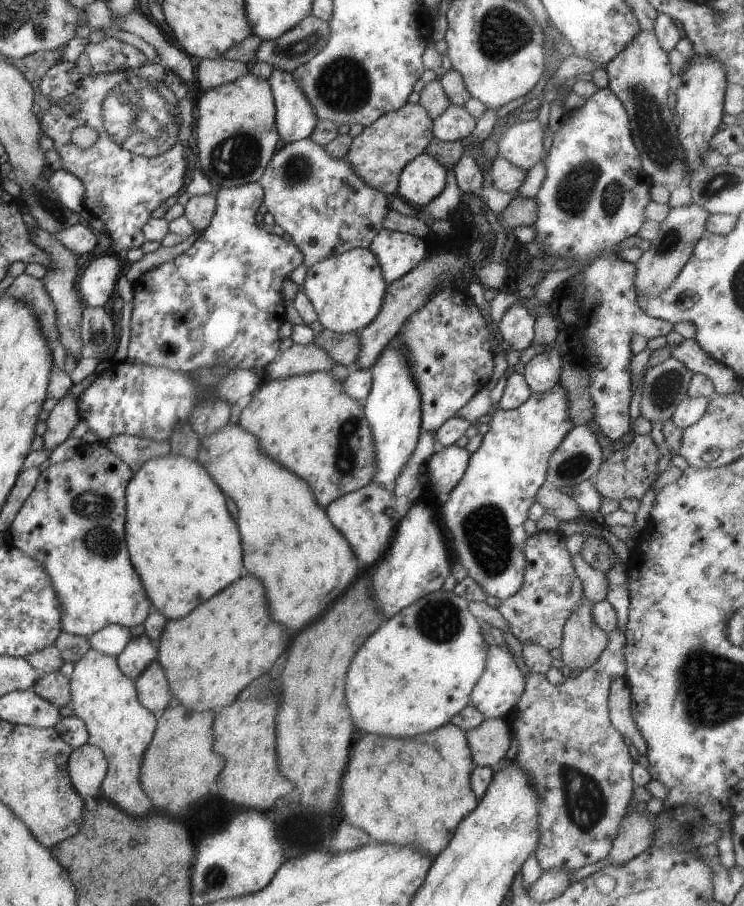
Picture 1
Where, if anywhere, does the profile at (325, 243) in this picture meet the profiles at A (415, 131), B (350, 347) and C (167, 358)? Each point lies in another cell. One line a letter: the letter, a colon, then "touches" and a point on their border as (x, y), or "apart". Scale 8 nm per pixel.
A: touches (361, 179)
B: apart
C: touches (298, 249)

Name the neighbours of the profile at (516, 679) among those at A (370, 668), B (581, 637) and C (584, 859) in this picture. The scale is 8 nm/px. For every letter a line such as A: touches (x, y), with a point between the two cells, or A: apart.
A: touches (478, 676)
B: apart
C: touches (520, 693)

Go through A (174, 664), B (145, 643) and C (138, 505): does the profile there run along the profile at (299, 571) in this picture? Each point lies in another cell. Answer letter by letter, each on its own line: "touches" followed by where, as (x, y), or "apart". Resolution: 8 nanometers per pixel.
A: touches (267, 601)
B: apart
C: touches (209, 475)

